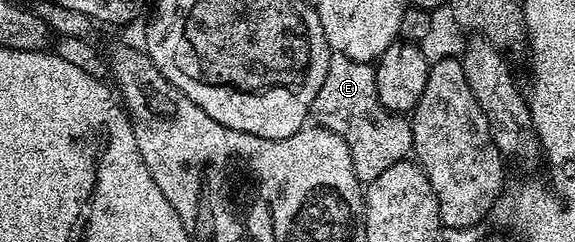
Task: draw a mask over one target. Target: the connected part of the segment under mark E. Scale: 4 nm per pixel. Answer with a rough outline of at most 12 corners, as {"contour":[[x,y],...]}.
{"contour":[[332,56],[309,117],[370,183],[413,150],[375,66]]}

